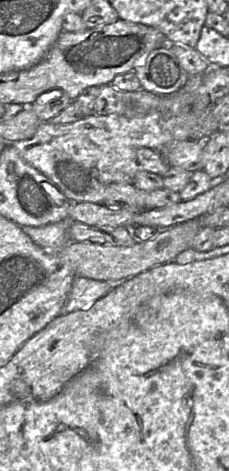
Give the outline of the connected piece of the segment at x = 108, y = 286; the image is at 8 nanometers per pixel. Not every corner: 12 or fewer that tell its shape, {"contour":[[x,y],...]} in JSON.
{"contour":[[76,277],[61,315],[90,308],[117,282]]}

